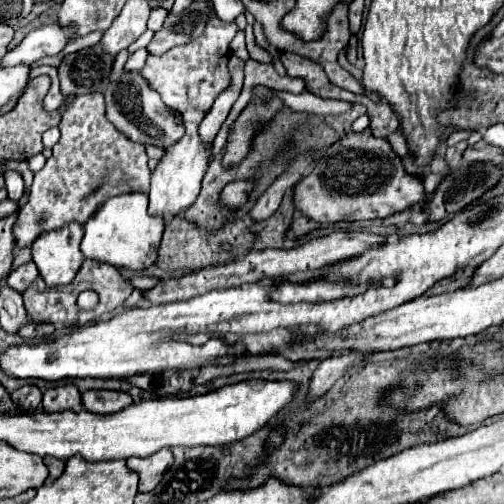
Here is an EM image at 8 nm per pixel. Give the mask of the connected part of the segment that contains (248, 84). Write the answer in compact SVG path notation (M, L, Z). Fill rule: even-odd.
M248 59L246 65L244 65L242 91L214 139L210 162L222 151L227 140L229 128L249 103L251 91L254 87L266 87L266 89L276 89L276 91L302 93L302 91L304 91L304 81L302 81L302 79L288 77L288 75L278 75L272 65L266 65L266 63L258 63L258 61L254 61L254 59Z

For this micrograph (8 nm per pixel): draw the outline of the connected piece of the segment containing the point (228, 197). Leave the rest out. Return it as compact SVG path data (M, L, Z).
M248 181L228 183L228 185L224 187L224 191L222 191L220 201L222 201L222 205L226 205L228 209L236 209L236 207L240 207L240 205L246 203L246 199L248 199L248 195L250 195L252 189L254 189L254 185L248 183Z

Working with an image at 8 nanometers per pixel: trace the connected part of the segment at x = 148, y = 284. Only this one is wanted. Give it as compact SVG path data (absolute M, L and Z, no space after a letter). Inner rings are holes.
M134 275L134 277L130 277L128 281L130 281L130 285L136 287L136 289L152 289L158 279L156 279L156 277L148 277L148 275Z

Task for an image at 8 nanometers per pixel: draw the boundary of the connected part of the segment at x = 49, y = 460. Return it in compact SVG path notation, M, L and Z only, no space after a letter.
M44 457L44 463L46 463L46 467L50 469L50 475L48 475L46 483L52 483L52 481L56 481L56 479L62 475L62 471L64 471L64 465L66 465L62 459L54 459L54 457Z

